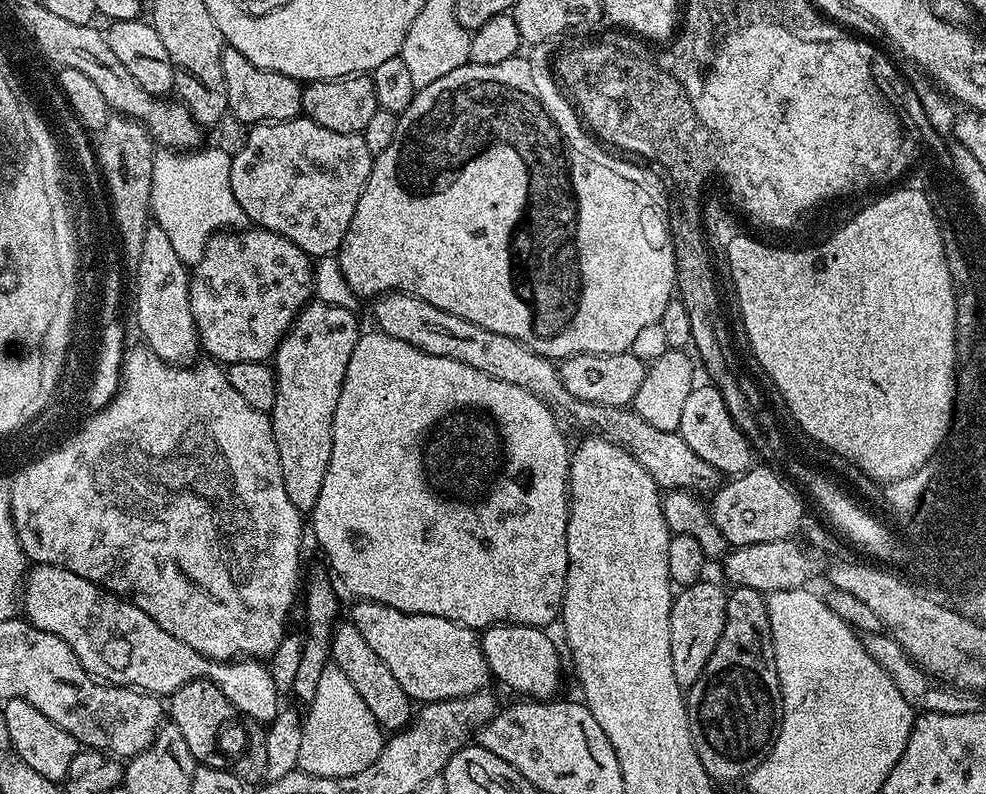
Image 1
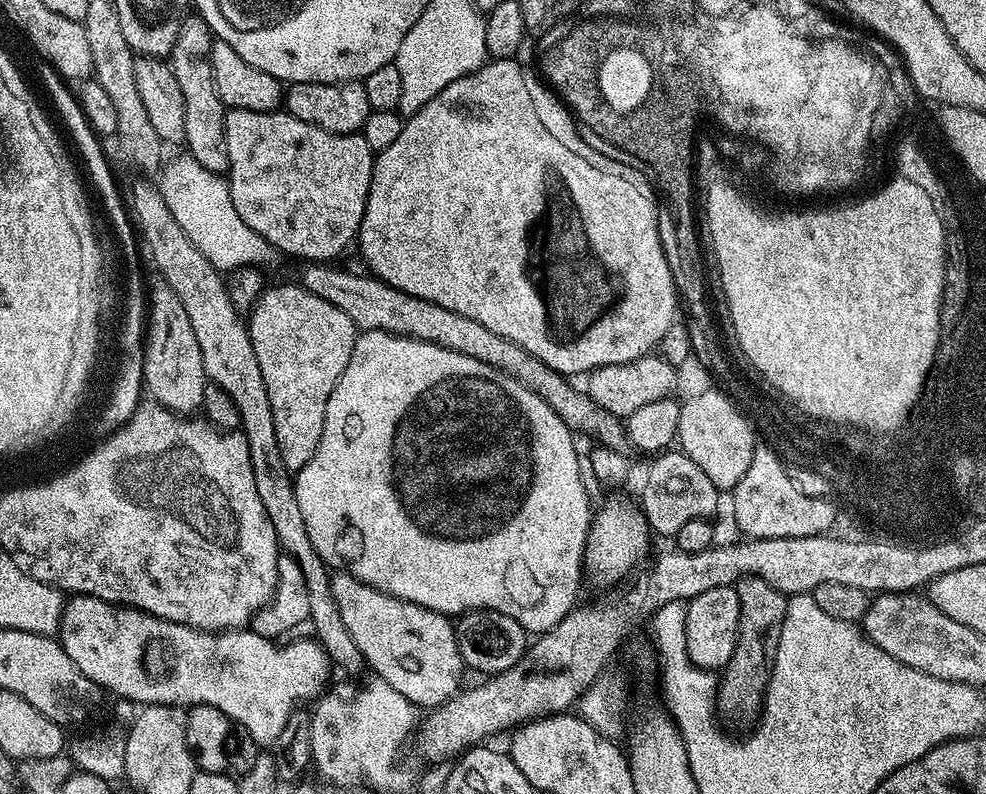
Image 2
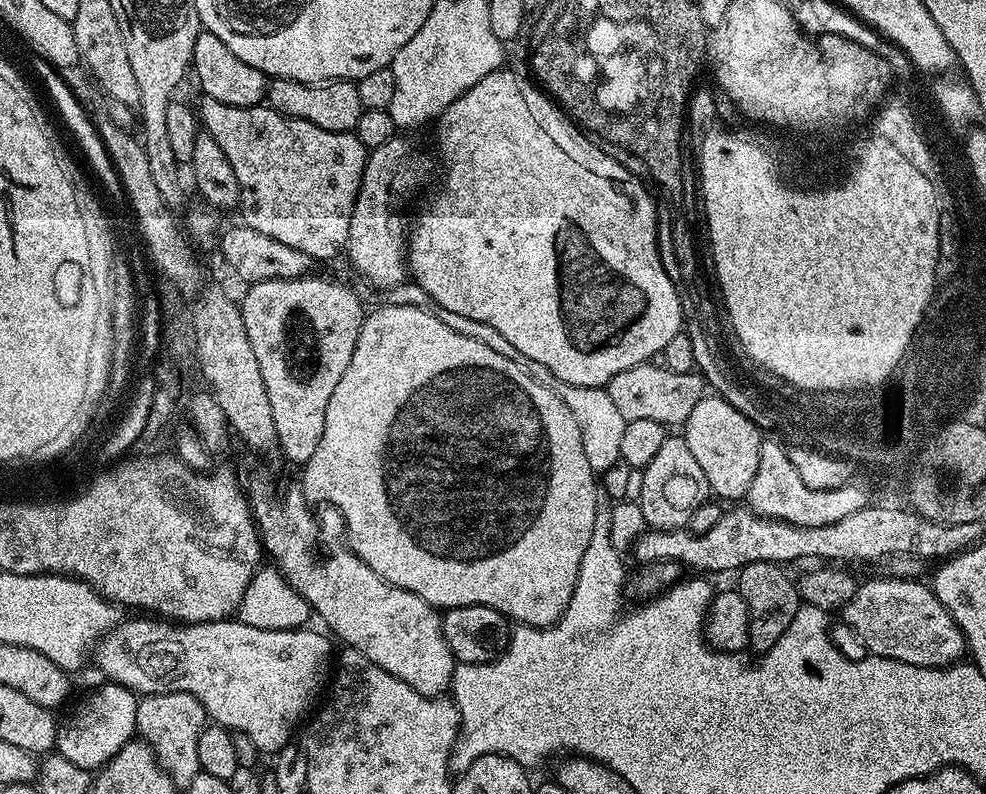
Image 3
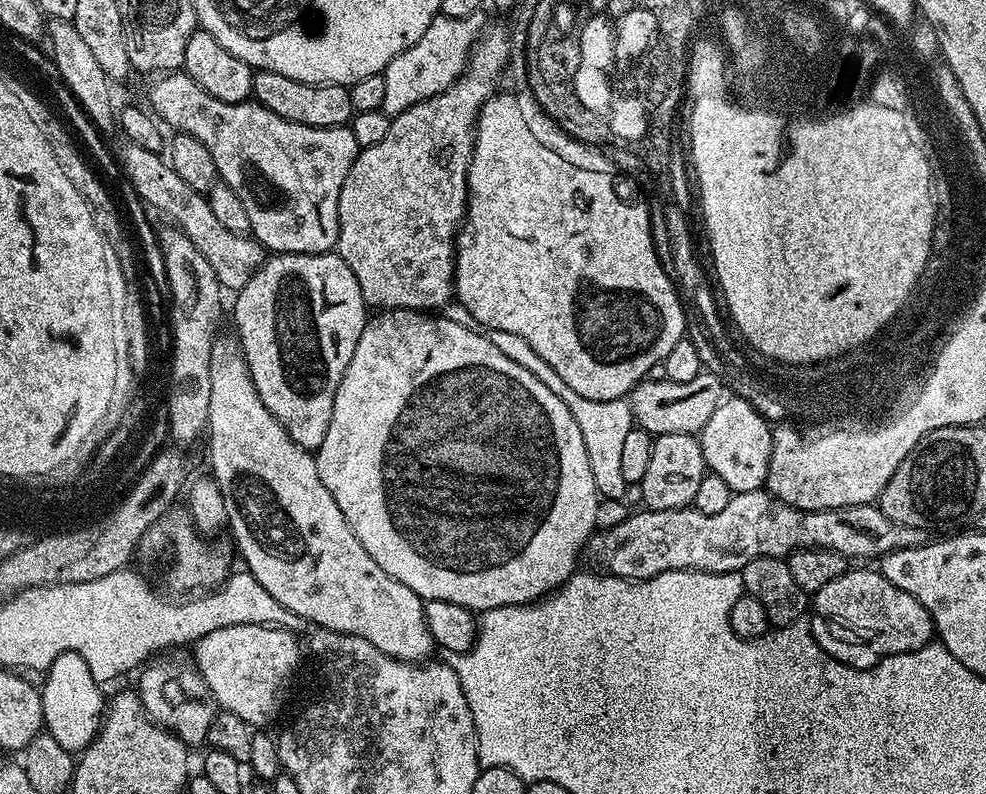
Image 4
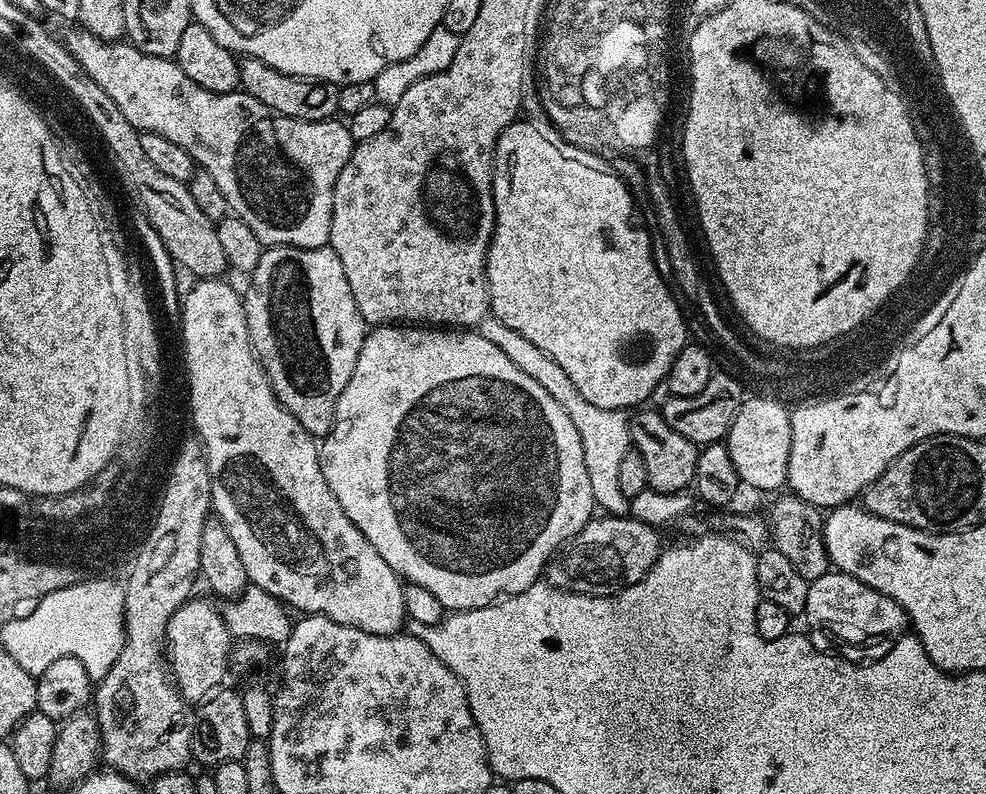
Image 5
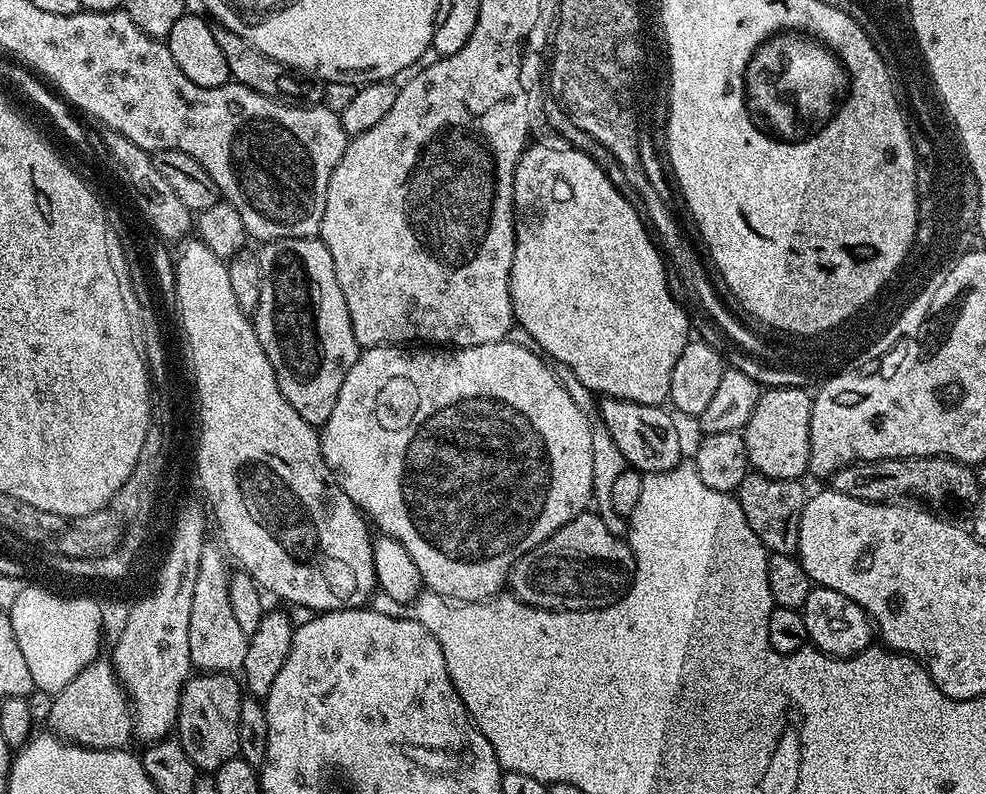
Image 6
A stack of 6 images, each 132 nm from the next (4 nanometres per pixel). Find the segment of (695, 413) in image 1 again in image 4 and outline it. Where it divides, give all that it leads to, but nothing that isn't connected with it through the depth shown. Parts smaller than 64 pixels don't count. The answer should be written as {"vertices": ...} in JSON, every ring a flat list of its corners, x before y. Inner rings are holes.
{"vertices":[[733,395,720,401,718,410,710,414,710,422,698,433,701,452,708,472,718,474,733,494,759,492,768,483,768,467,772,453,772,428,758,410]]}

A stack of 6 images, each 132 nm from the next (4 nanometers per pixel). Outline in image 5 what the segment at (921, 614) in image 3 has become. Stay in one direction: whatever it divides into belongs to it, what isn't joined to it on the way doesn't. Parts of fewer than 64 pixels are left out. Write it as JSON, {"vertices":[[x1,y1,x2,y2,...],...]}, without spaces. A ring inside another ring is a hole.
{"vertices":[[830,570,808,585,806,606,802,613,812,628,825,632,832,640,848,647,847,659,857,662,883,656,886,649,909,631,910,621,904,608,894,598,871,588,845,572]]}

